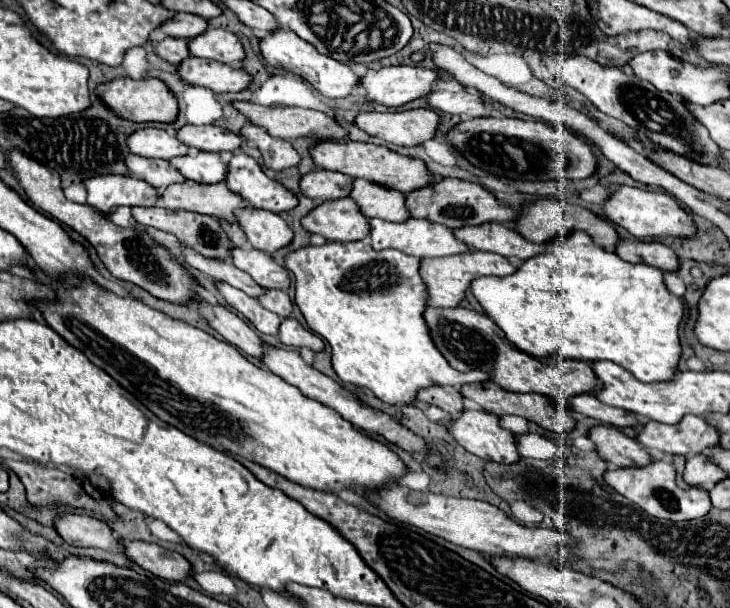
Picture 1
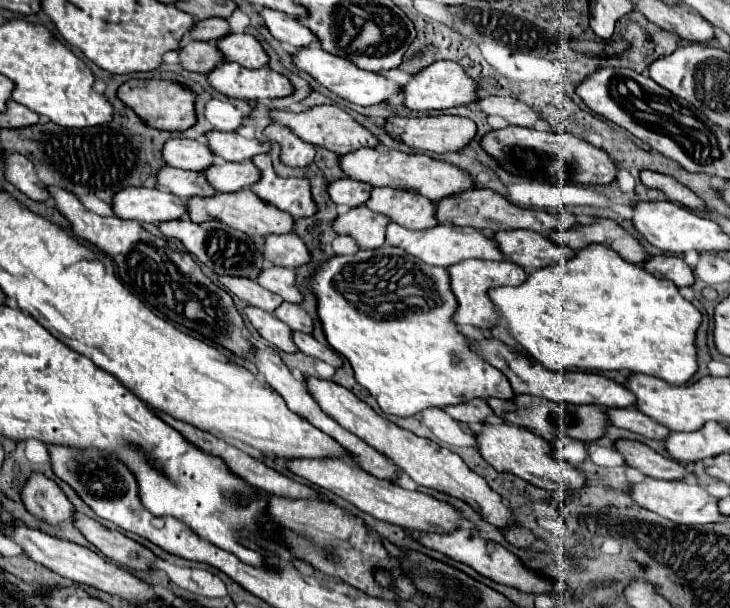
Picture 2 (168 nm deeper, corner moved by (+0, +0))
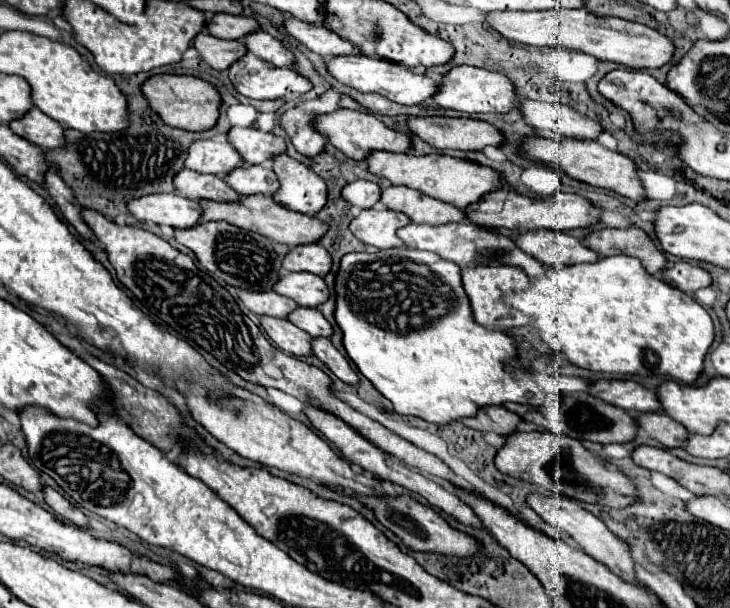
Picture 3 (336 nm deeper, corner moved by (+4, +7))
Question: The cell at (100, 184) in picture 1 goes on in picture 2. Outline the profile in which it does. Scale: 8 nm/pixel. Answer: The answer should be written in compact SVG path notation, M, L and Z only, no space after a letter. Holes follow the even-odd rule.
M126 188L114 196L114 212L118 218L130 218L148 224L180 220L186 214L186 202L158 188Z

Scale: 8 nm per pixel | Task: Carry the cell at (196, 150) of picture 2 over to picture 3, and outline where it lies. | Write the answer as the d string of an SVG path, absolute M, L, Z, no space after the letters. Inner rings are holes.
M194 141L188 147L188 157L184 167L198 173L214 173L226 177L234 167L240 165L240 155L230 147L230 143L216 141Z

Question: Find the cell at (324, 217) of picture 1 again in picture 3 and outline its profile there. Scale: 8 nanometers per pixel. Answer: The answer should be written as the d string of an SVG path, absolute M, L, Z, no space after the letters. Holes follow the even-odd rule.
M378 202L372 209L364 209L358 217L352 219L352 233L362 243L370 243L378 249L404 247L402 241L396 237L396 229L408 223L410 221L408 217L404 217L404 213L392 211Z

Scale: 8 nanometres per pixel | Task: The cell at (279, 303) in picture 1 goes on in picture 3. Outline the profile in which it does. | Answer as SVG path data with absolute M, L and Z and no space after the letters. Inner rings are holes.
M298 307L298 309L290 311L286 319L292 321L302 331L306 331L308 335L314 335L314 337L330 337L330 333L332 333L330 323L322 317L322 313L318 309Z

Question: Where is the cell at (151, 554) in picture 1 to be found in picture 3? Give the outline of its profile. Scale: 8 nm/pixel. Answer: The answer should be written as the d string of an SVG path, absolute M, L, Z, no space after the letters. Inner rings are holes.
M44 487L44 499L54 509L56 515L60 515L64 521L74 523L80 529L90 529L90 517L86 517L80 509L76 509L68 499L64 499L58 491L52 487Z

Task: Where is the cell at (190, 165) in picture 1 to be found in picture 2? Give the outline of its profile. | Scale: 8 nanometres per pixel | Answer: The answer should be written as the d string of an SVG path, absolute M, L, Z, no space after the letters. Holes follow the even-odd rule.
M222 162L202 172L218 192L238 192L260 180L260 172L252 162Z

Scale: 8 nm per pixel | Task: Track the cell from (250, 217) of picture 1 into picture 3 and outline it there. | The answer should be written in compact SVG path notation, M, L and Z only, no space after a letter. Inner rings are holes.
M318 243L296 245L282 259L282 267L286 271L310 271L320 277L324 277L330 271L330 265L332 259L328 251Z

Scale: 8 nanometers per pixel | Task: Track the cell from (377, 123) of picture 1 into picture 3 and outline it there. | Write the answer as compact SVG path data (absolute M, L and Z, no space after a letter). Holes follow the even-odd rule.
M408 117L408 127L436 149L480 151L486 145L502 143L496 127L470 117Z

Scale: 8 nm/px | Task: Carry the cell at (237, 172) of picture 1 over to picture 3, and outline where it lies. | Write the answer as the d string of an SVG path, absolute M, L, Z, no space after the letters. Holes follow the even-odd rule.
M286 153L274 155L272 165L280 181L278 191L272 195L278 205L304 215L316 215L324 207L326 185L310 167Z

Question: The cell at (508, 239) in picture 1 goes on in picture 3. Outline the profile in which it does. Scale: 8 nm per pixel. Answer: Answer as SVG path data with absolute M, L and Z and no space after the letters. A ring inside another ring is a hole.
M550 229L528 231L516 239L516 245L546 267L564 267L568 263L574 265L598 259L598 255L584 247L576 237Z

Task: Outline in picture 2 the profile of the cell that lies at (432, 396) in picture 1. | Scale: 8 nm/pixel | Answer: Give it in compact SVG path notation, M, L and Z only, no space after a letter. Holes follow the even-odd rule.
M472 400L472 404L458 404L444 408L454 420L464 424L484 424L488 422L488 416L492 416L490 406L486 400Z

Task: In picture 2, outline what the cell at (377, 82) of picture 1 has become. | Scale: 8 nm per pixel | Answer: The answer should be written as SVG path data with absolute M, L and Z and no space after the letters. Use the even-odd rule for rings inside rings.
M434 62L432 66L418 72L412 82L404 86L404 104L410 110L448 110L456 106L468 106L476 102L478 96L478 82L470 78L460 64L456 62Z

